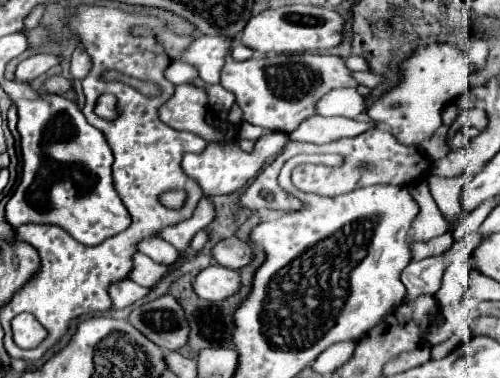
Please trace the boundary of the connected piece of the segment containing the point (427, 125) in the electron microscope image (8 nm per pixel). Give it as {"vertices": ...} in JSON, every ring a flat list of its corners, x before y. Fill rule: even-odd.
{"vertices":[[442,43,426,45,414,51,414,55,402,63,402,83,378,99,366,113,374,121,390,125,390,131,400,143,420,147,420,143,434,135,434,131,442,125,442,109,468,89,472,71,474,65,470,57,458,47],[394,103,400,103,400,107,394,107]]}

